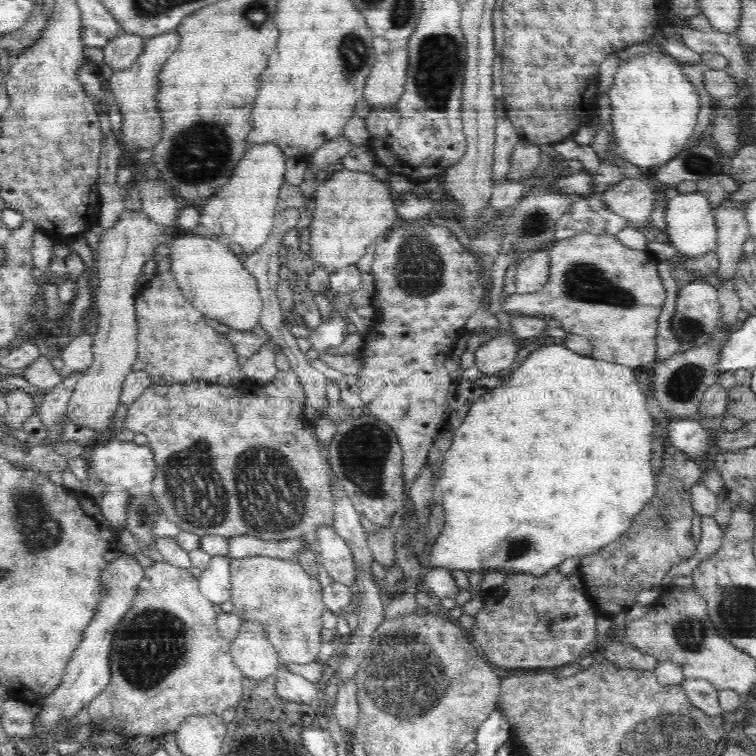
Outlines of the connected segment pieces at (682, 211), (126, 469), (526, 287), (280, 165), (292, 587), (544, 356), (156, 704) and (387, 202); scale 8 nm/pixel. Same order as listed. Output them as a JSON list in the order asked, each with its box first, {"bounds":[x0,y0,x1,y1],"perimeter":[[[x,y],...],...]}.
[{"bounds":[665,191,717,259],"perimeter":[[[694,191],[685,195],[677,194],[674,198],[669,199],[665,208],[665,219],[669,244],[679,254],[696,259],[717,248],[715,213],[703,194]]]},{"bounds":[87,440,155,490],"perimeter":[[[112,440],[108,444],[94,445],[94,450],[88,458],[87,478],[93,479],[96,484],[116,485],[128,490],[153,481],[155,470],[153,452],[147,444],[138,445],[132,441]]]},{"bounds":[515,248,550,294],"perimeter":[[[549,248],[528,254],[517,264],[515,286],[518,294],[530,294],[544,288],[550,276]]]},{"bounds":[197,143,286,255],"perimeter":[[[274,143],[254,144],[238,162],[228,184],[218,188],[199,208],[197,225],[200,224],[206,235],[240,244],[247,255],[258,250],[272,232],[280,186],[285,183],[286,159]]]},{"bounds":[231,556,326,664],"perimeter":[[[249,556],[243,559],[231,559],[231,602],[233,613],[243,622],[257,622],[262,625],[266,638],[276,649],[281,664],[310,664],[316,661],[320,652],[323,622],[322,613],[326,609],[322,599],[323,587],[317,575],[308,573],[297,557],[284,560],[271,556]]]},{"bounds":[425,344,656,576],"perimeter":[[[564,344],[545,345],[532,352],[500,387],[472,403],[464,423],[453,434],[450,448],[444,454],[437,477],[438,500],[445,512],[445,525],[440,536],[432,544],[430,563],[425,572],[442,567],[449,571],[493,569],[506,573],[523,572],[532,576],[546,576],[548,570],[560,566],[566,558],[590,556],[603,546],[614,542],[616,538],[620,538],[623,532],[630,528],[636,513],[639,513],[655,496],[656,490],[656,478],[650,463],[653,454],[650,440],[654,437],[655,424],[647,410],[649,402],[640,390],[636,377],[637,373],[633,367],[580,356],[566,349]]]},{"bounds":[87,561,243,739],"perimeter":[[[166,561],[155,562],[152,566],[146,567],[144,571],[145,577],[139,582],[137,586],[137,593],[134,597],[134,604],[132,608],[122,617],[120,622],[116,623],[116,630],[114,630],[114,638],[112,638],[110,661],[110,680],[106,688],[90,702],[87,706],[88,716],[90,716],[92,726],[109,720],[111,724],[117,726],[117,732],[123,736],[153,736],[160,739],[168,732],[177,732],[180,724],[188,718],[188,716],[199,716],[200,714],[217,714],[221,716],[226,712],[226,708],[235,708],[236,704],[240,702],[243,694],[243,674],[238,670],[233,663],[230,652],[230,641],[219,633],[216,624],[217,614],[214,611],[214,603],[211,603],[199,589],[199,580],[194,577],[188,568],[178,568],[168,564]]]},{"bounds":[309,168,399,275],"perimeter":[[[343,168],[339,171],[329,171],[322,176],[316,185],[315,208],[312,221],[309,224],[309,258],[315,266],[323,268],[330,275],[332,272],[342,270],[351,264],[356,265],[358,260],[364,256],[366,248],[383,239],[393,228],[394,220],[399,217],[392,194],[393,191],[388,183],[378,180],[372,172]]]}]

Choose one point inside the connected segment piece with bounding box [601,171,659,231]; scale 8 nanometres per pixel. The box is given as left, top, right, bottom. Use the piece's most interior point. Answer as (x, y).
(633, 199)

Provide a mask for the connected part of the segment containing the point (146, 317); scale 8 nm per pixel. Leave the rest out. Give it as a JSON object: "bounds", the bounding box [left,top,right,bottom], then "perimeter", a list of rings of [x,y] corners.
{"bounds":[132,255,246,387],"perimeter":[[[156,255],[155,261],[157,270],[154,278],[142,281],[134,301],[138,358],[132,366],[132,372],[146,372],[152,379],[154,386],[204,381],[236,387],[246,381],[242,360],[226,335],[222,335],[216,329],[209,327],[206,317],[183,296],[174,273],[171,271],[171,259]]]}

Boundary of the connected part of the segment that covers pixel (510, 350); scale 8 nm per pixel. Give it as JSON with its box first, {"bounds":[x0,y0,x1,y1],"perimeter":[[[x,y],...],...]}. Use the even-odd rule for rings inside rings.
{"bounds":[474,334,518,376],"perimeter":[[[499,334],[476,349],[474,365],[486,376],[497,375],[515,364],[518,352],[514,336]]]}

